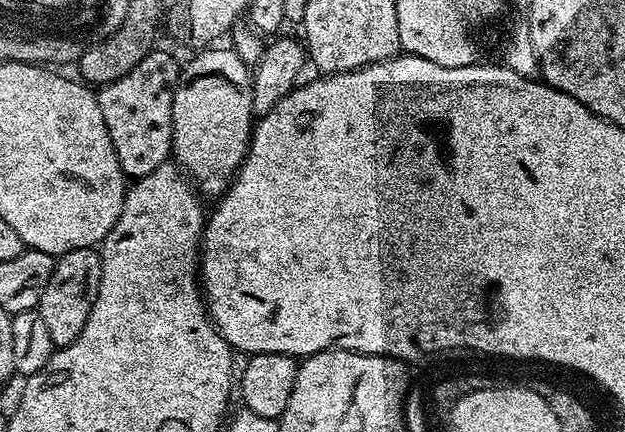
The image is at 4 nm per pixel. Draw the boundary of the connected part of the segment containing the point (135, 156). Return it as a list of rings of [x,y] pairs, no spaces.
[[[154,50],[148,52],[123,78],[104,85],[96,93],[99,110],[103,114],[103,122],[107,122],[107,134],[111,134],[111,146],[115,146],[115,158],[119,158],[119,166],[125,171],[126,177],[136,178],[151,174],[160,164],[170,159],[173,150],[171,134],[171,102],[173,91],[177,88],[177,79],[181,77],[182,65],[169,52]]]

